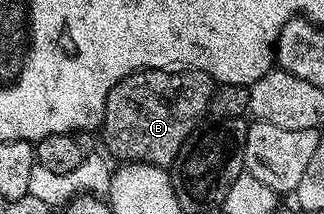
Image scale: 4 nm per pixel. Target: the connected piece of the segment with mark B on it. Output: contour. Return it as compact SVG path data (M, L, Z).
M142 69L123 77L109 91L105 121L99 128L105 147L125 163L150 163L172 168L185 140L197 130L209 110L215 81L196 69Z

